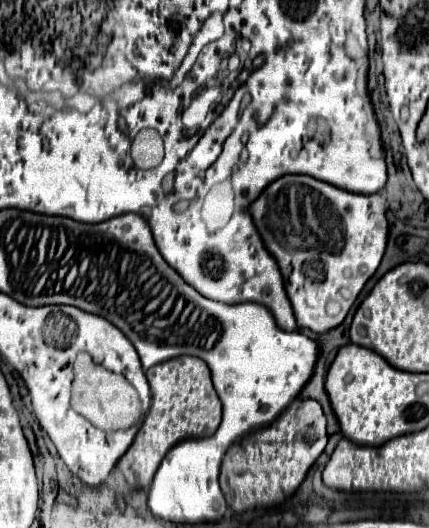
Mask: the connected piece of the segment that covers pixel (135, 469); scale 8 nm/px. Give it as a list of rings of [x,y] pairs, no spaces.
[[[175,357],[147,369],[147,381],[151,385],[151,407],[145,421],[127,449],[119,459],[117,469],[125,475],[133,489],[147,491],[153,475],[165,457],[165,453],[183,439],[209,437],[221,423],[221,401],[213,389],[209,367],[199,357]]]

